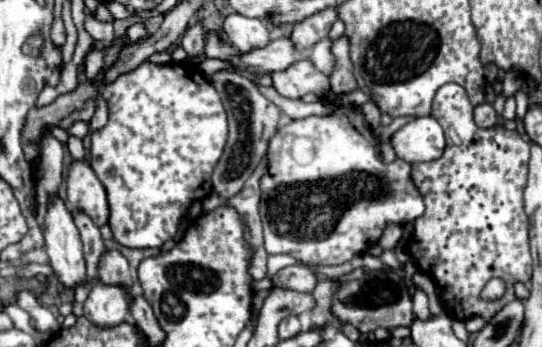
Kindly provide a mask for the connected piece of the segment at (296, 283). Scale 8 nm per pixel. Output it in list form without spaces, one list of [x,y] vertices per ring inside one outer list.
[[[295,265],[295,267],[285,267],[281,271],[277,271],[271,281],[275,283],[275,287],[281,289],[293,289],[293,291],[301,291],[301,293],[313,293],[317,287],[317,277],[311,269]]]

